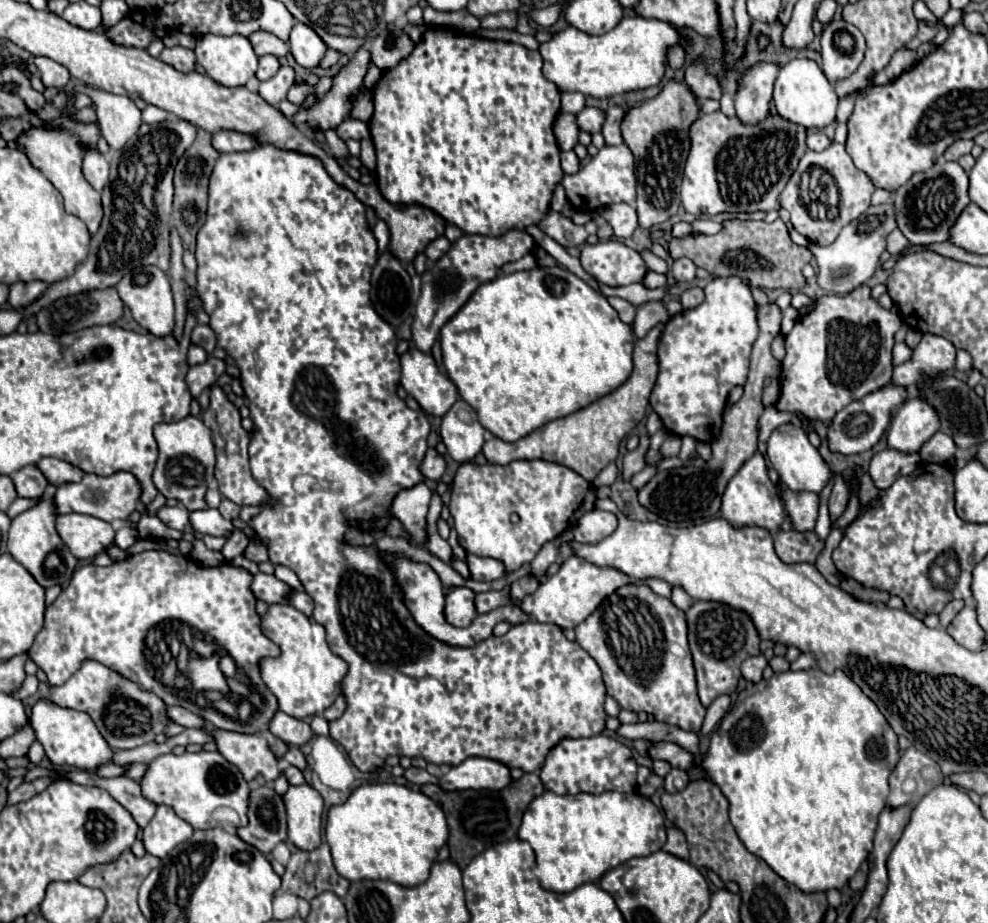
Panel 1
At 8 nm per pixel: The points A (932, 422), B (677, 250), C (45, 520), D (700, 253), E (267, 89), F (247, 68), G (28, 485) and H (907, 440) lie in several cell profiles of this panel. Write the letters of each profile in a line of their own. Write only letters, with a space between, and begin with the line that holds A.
A H
B D
C
E
F
G

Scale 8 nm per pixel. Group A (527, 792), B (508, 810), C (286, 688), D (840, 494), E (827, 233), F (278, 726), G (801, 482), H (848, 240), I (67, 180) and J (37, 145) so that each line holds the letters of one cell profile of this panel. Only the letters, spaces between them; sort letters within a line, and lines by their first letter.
A B
C
D
E
F
G
H
I J

